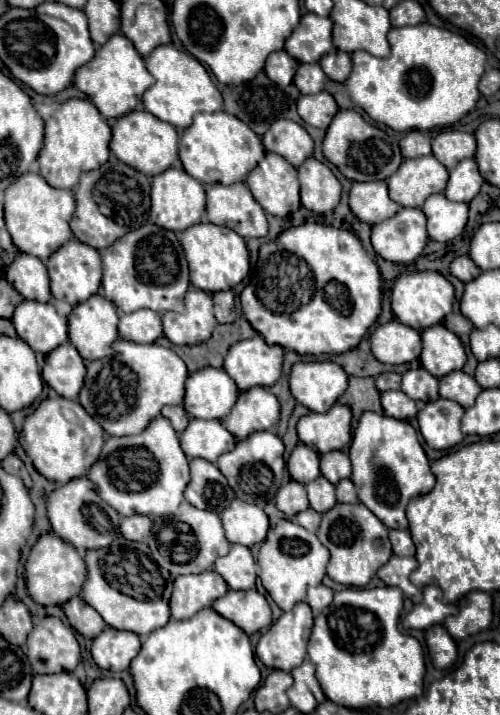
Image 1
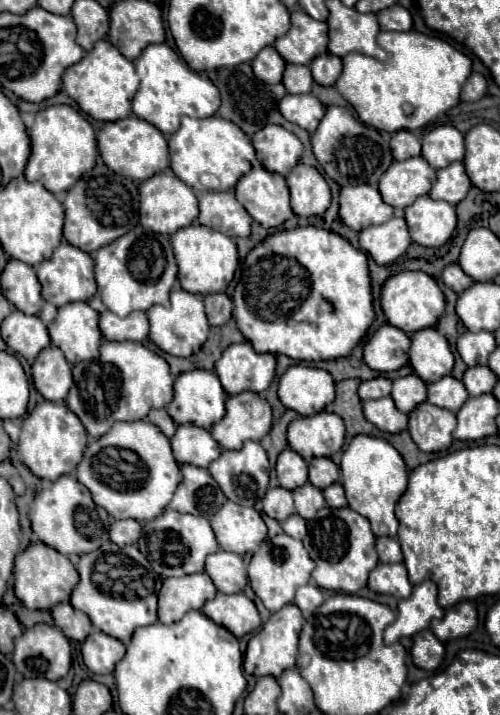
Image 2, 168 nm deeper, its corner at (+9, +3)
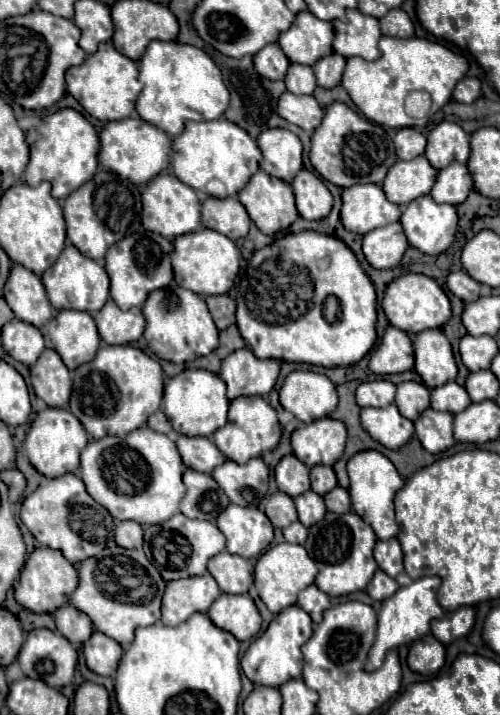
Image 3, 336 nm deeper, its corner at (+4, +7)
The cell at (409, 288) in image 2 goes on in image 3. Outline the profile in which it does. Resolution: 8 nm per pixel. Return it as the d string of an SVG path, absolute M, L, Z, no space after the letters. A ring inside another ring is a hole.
M406 273L394 279L386 289L382 307L390 325L406 333L420 333L424 329L436 329L436 327L442 327L450 319L450 301L444 289L432 277L426 277L422 273Z

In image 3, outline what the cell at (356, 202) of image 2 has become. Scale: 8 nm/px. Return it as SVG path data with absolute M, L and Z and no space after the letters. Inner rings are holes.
M352 185L342 191L342 201L342 225L358 235L398 221L402 215L400 205L388 201L380 185Z

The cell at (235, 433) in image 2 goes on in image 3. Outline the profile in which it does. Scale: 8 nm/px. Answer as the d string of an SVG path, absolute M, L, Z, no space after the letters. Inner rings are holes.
M236 397L230 401L228 423L212 435L212 441L216 441L216 447L228 459L234 459L236 463L244 463L276 447L280 441L280 435L282 435L282 427L278 423L276 411L270 407L266 397Z

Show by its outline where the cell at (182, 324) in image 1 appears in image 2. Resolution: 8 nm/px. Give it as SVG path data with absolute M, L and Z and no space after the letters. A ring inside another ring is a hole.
M173 289L169 295L169 305L153 305L147 311L149 317L149 339L155 343L161 351L175 355L175 357L189 357L193 353L199 353L203 343L209 335L209 323L203 309L203 297L187 293L183 289Z

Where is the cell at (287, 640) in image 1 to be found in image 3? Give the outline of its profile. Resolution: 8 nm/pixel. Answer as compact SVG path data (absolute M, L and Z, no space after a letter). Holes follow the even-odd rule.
M298 605L286 607L272 619L268 629L252 641L252 645L248 647L248 651L240 661L242 671L250 681L268 687L280 687L284 681L292 677L302 677L304 659L300 647L310 639L310 635L312 635L312 619L308 617L308 613L304 613L304 609L300 609Z

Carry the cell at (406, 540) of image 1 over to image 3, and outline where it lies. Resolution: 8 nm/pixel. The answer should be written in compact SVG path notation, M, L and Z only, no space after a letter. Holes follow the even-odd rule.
M398 539L376 541L374 545L374 559L380 569L384 569L390 577L404 573L404 553Z

